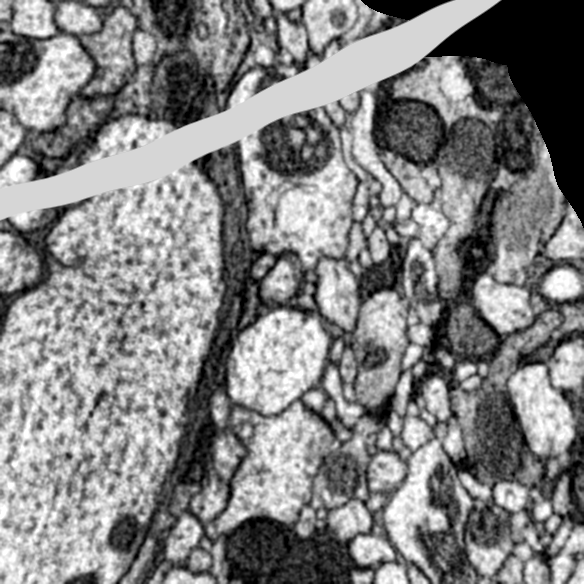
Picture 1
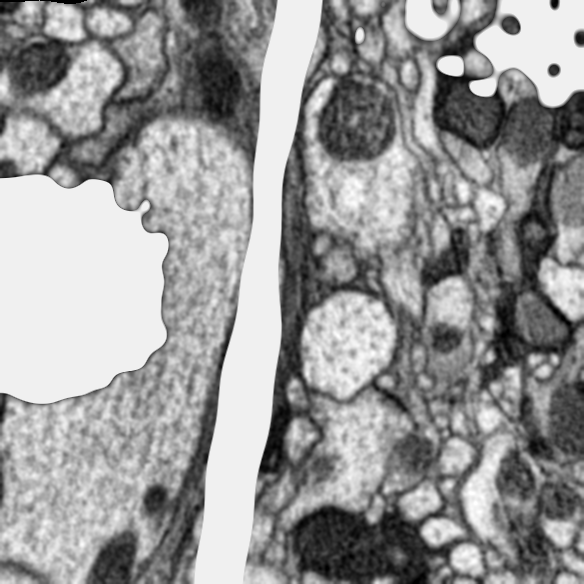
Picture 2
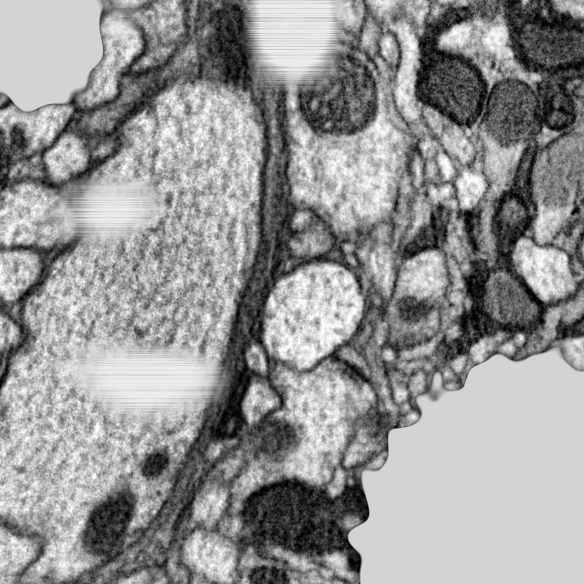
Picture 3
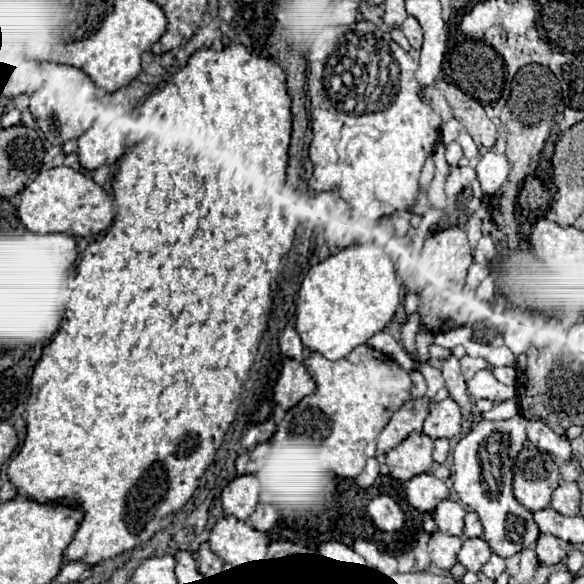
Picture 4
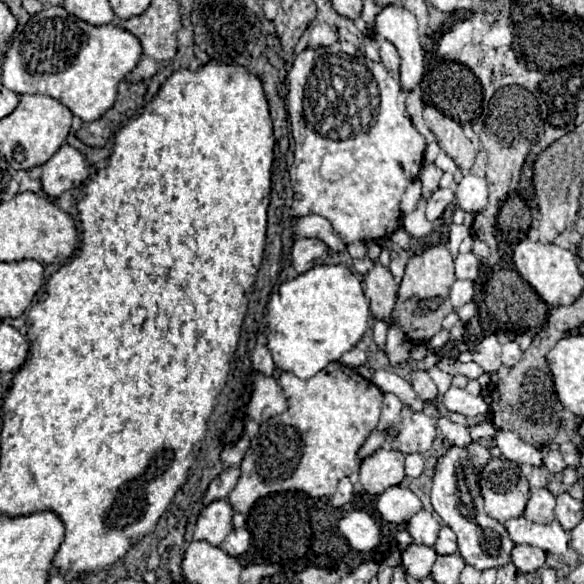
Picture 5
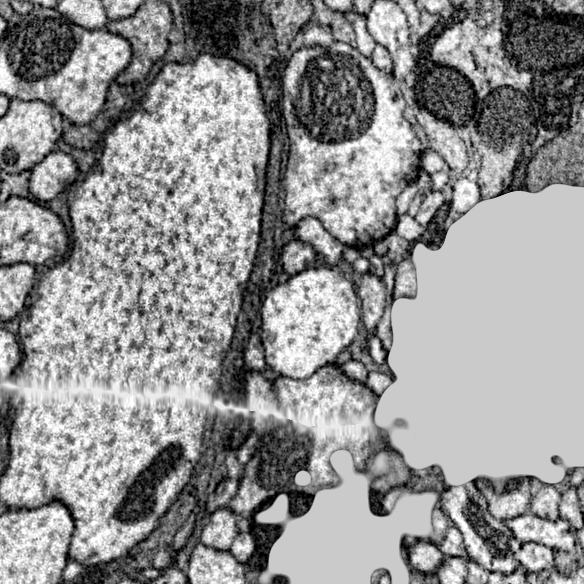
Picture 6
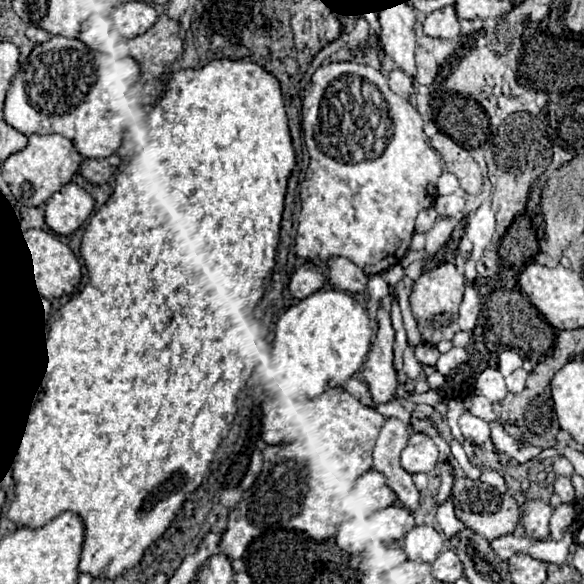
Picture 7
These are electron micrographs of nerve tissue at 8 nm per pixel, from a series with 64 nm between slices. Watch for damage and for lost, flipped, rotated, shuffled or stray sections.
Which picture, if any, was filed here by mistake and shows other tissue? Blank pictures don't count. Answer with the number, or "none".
none

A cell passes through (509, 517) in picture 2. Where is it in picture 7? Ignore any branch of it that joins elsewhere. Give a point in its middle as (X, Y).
(490, 575)

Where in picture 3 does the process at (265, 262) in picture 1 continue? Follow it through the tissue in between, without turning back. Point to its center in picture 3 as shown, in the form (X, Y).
(303, 219)

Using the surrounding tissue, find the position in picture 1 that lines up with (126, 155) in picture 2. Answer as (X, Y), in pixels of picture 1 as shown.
(86, 151)

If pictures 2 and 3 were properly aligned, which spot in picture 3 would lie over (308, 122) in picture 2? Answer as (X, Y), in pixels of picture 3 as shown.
(288, 90)

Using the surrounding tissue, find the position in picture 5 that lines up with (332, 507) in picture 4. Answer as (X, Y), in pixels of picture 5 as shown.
(307, 524)

